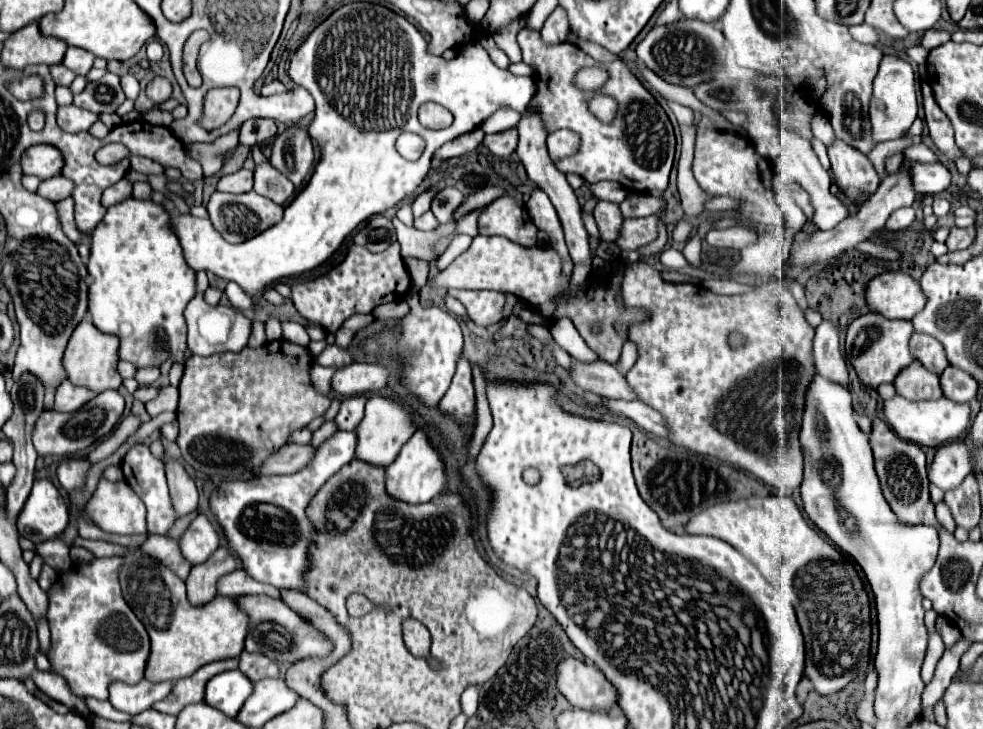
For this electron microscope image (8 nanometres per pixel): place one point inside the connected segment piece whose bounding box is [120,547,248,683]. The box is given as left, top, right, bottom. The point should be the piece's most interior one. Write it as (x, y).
(194, 636)

